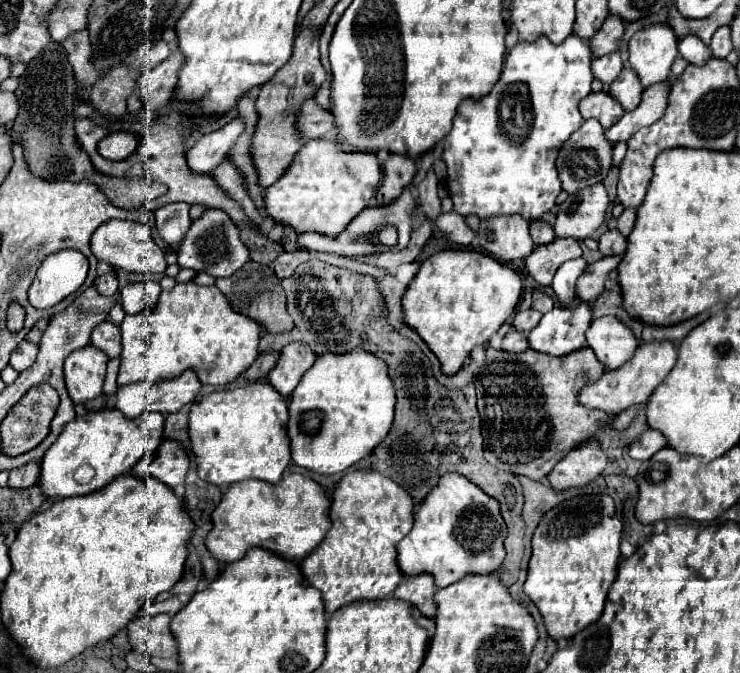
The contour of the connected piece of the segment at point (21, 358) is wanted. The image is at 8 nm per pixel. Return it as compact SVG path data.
M20 343L20 347L10 355L10 365L16 369L16 371L24 371L28 369L34 361L36 361L36 355L38 355L38 345L34 343Z

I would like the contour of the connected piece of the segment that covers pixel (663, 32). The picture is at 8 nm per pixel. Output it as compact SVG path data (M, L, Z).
M652 23L640 29L628 45L632 65L644 87L666 81L670 67L678 55L678 37L666 23Z

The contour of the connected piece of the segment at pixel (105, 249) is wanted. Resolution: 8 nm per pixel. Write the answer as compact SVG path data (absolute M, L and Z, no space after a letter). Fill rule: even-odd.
M110 219L110 221L102 223L94 231L90 247L92 247L92 253L96 255L96 259L102 259L116 269L126 269L132 273L164 273L164 269L168 265L162 249L150 237L150 229L138 221Z

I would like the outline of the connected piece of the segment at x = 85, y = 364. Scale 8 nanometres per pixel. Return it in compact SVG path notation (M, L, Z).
M92 345L76 349L68 355L64 361L64 381L74 403L86 403L102 393L106 363L108 355Z

